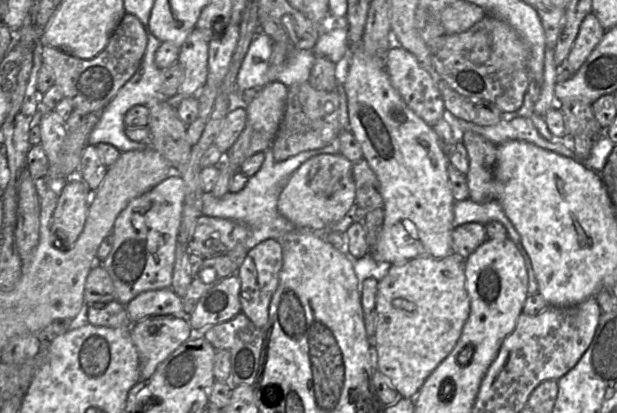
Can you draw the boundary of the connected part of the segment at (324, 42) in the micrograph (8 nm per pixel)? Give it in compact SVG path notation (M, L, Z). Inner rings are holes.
M346 17L336 19L336 28L321 34L313 48L315 56L325 57L334 63L349 55L351 44L348 39Z

